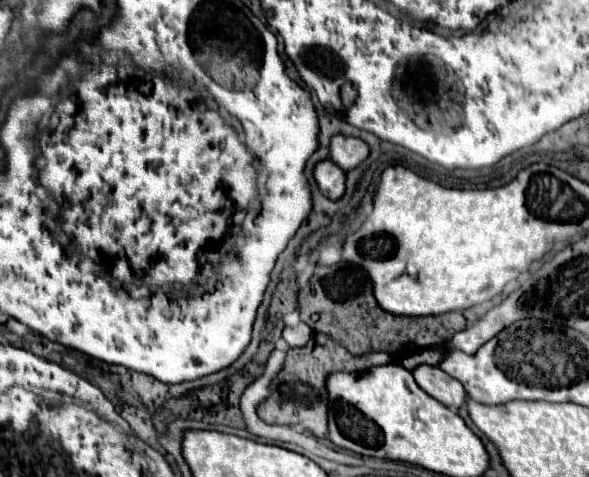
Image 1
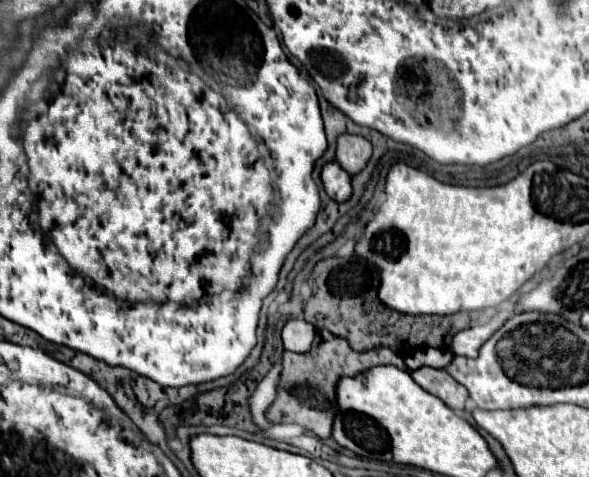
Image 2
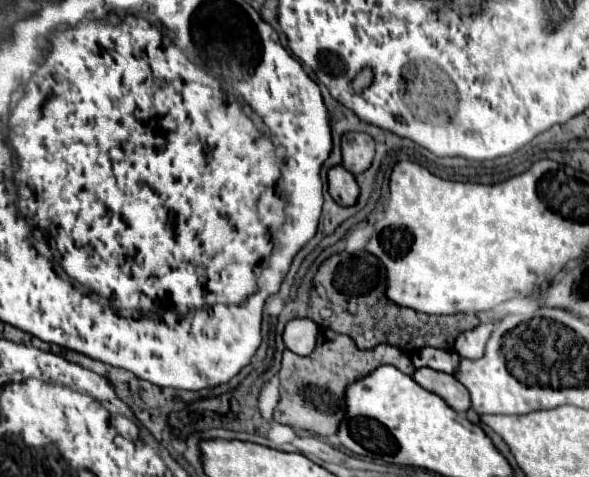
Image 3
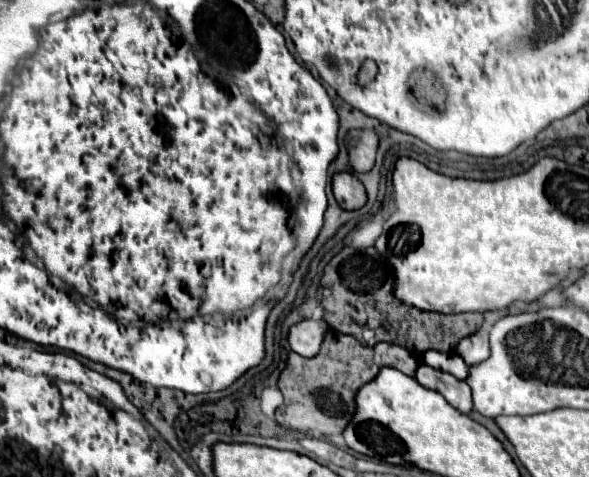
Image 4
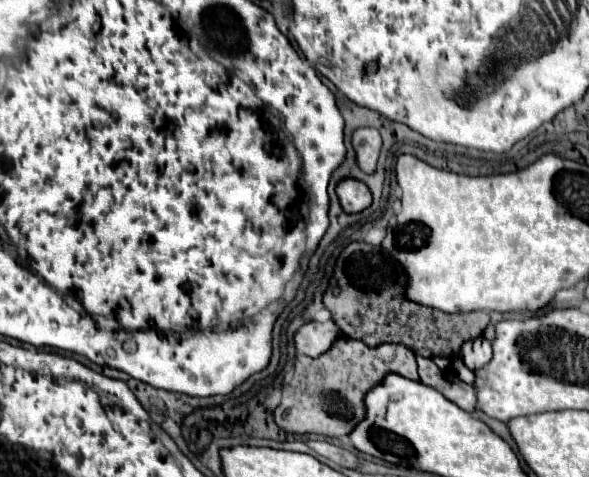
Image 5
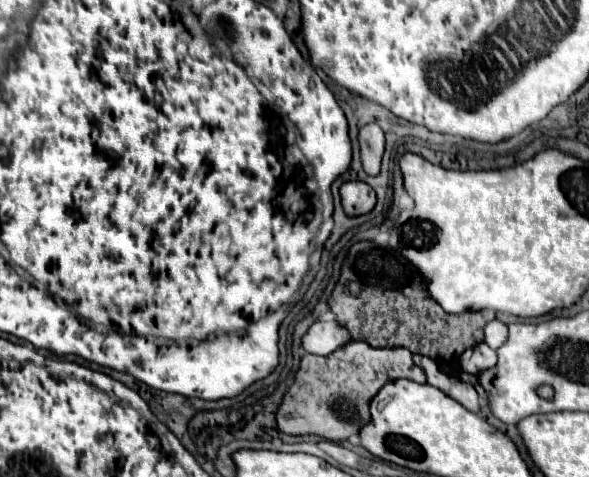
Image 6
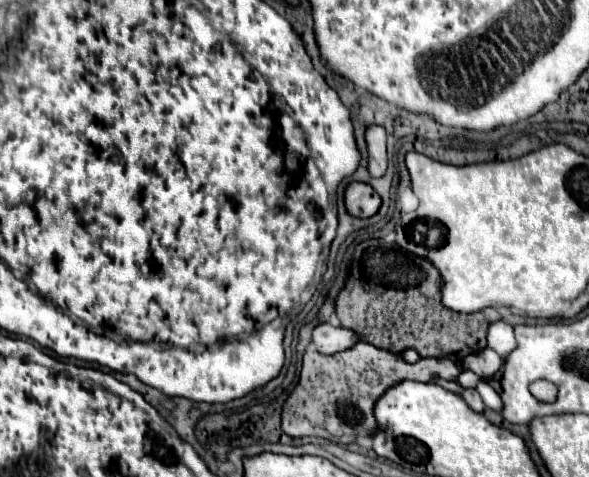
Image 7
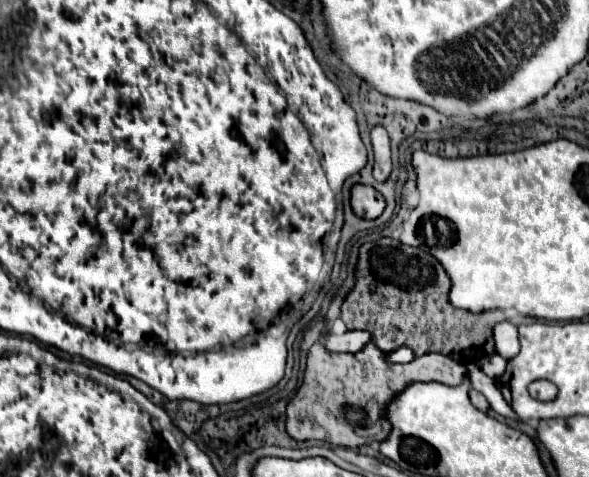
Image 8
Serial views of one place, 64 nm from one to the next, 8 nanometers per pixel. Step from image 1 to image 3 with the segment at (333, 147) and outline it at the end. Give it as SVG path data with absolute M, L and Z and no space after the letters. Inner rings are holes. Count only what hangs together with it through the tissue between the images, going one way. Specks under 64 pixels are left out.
M348 132L342 136L342 166L356 174L362 174L374 158L374 140L362 132Z

